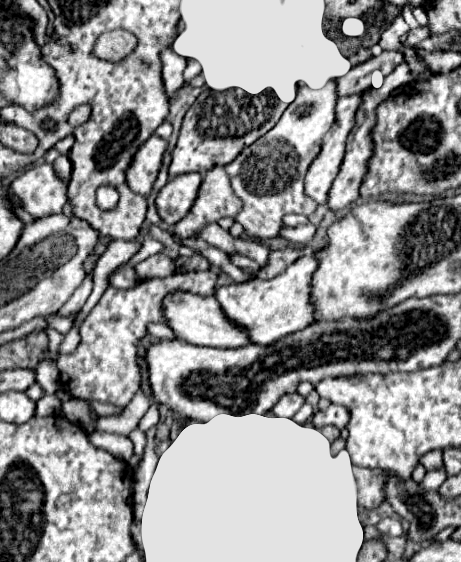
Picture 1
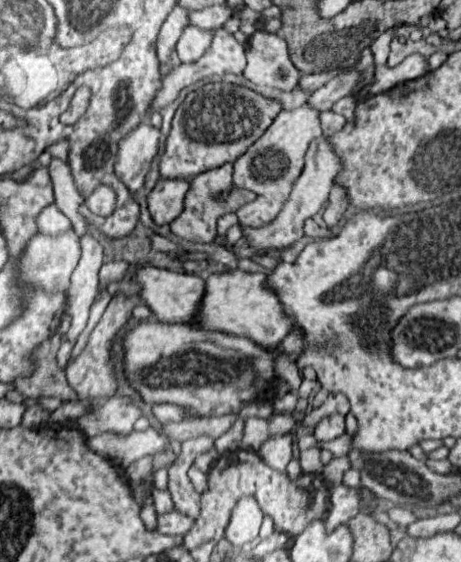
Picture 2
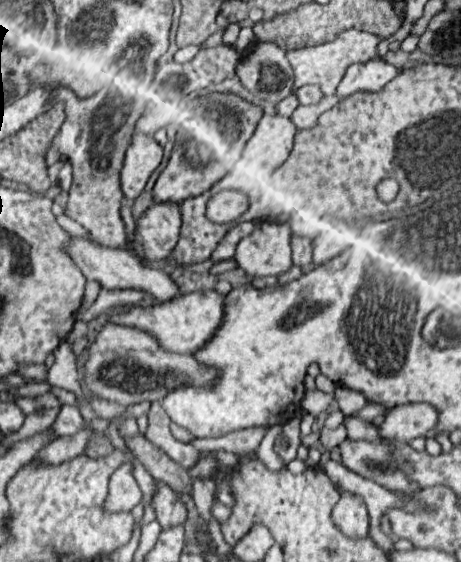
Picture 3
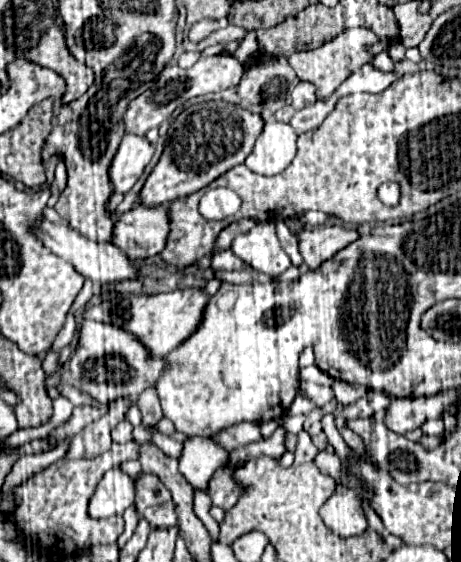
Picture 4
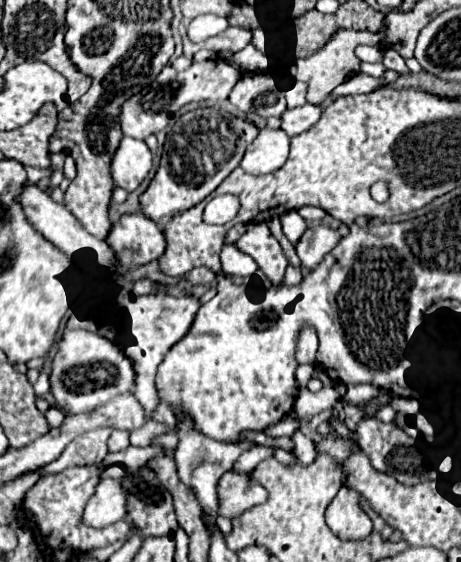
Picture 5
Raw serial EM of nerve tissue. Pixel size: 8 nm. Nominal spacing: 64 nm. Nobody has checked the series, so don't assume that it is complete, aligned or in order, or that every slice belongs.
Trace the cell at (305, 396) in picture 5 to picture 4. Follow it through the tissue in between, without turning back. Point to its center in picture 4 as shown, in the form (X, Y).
(301, 406)

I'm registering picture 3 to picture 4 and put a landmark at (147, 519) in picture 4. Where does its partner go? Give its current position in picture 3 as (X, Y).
(153, 523)

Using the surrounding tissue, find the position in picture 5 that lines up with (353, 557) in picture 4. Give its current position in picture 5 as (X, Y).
(358, 560)

